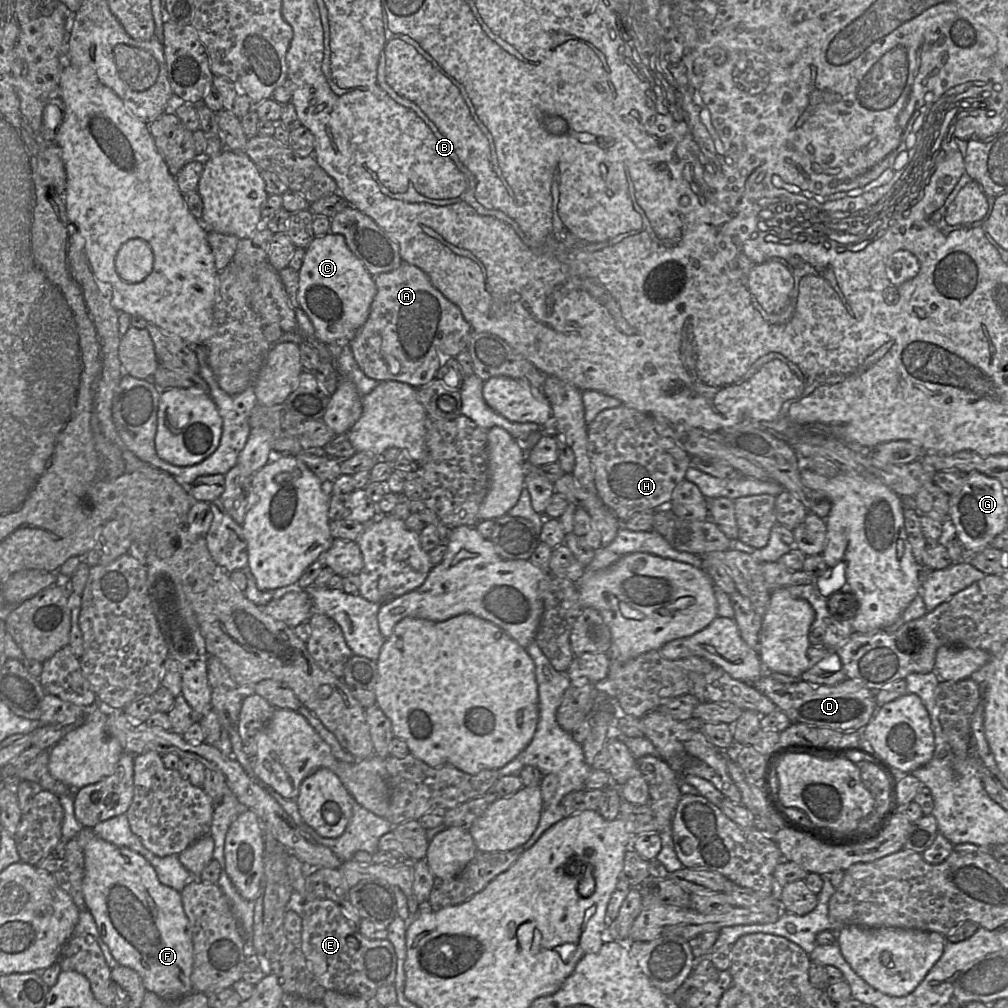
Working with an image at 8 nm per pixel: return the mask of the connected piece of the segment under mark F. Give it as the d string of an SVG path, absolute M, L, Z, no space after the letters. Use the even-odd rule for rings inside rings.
M82 827L76 839L84 852L86 907L118 964L137 971L146 990L162 998L178 999L193 992L193 941L182 893L162 884L141 854L103 840L92 828Z

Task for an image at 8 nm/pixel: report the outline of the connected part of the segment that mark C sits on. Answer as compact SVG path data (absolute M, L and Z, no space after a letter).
M334 233L314 238L305 249L298 273L297 301L313 325L314 337L324 344L346 346L369 316L377 291L374 276L352 253L345 238Z

